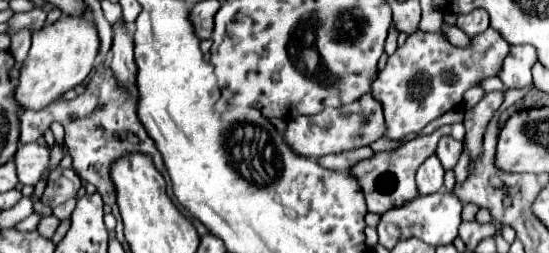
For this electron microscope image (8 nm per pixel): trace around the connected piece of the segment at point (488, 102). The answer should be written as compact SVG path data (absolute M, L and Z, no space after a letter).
M489 92L473 110L469 110L465 114L465 120L463 120L463 124L467 128L465 142L471 152L471 160L475 160L477 154L481 152L481 140L483 140L485 126L491 120L493 112L501 106L501 100L503 100L503 92Z

